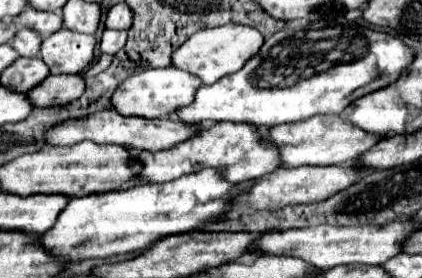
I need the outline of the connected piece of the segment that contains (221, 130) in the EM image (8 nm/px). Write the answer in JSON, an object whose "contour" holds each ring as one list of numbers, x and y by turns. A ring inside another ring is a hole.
{"contour":[[219,122,207,126,199,134,183,140,183,144,177,144,175,148,157,150,157,152,139,152,137,156,133,156,133,160,141,164,141,170,133,176,133,184,167,182,183,174,199,172,203,168,219,168,219,172,223,172,223,176,227,176,231,184,261,178,279,168,279,154,275,146,263,142,261,136,263,134,257,128,249,128,249,124]]}

